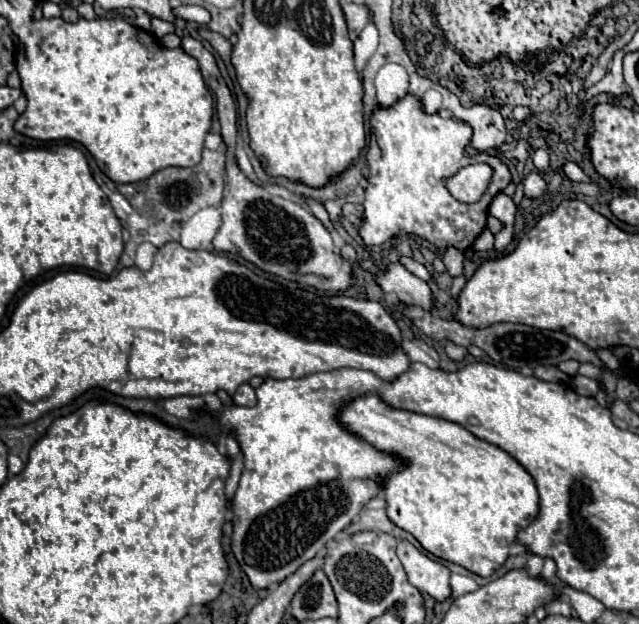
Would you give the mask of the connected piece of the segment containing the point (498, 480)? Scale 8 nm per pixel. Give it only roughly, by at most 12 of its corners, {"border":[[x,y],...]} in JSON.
{"border":[[376,394],[340,420],[408,462],[388,518],[486,578],[538,516],[524,466]]}

